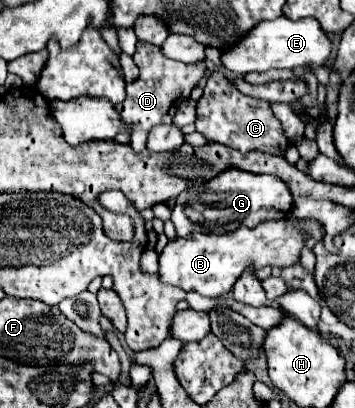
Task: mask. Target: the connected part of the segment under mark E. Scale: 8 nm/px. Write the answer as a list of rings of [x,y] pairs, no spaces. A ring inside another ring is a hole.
[[[280,16],[270,22],[258,24],[250,36],[236,42],[234,46],[222,52],[222,64],[226,70],[234,74],[248,74],[248,72],[266,72],[270,68],[296,68],[296,66],[324,66],[332,52],[332,42],[328,40],[326,32],[318,26],[314,18],[306,20],[290,20]]]

